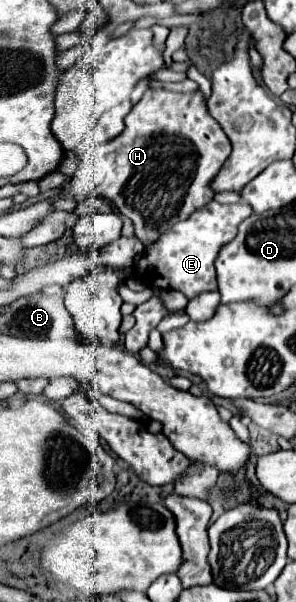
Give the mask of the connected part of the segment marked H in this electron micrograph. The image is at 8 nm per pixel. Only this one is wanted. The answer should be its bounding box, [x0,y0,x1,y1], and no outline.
[96,88,230,246]

